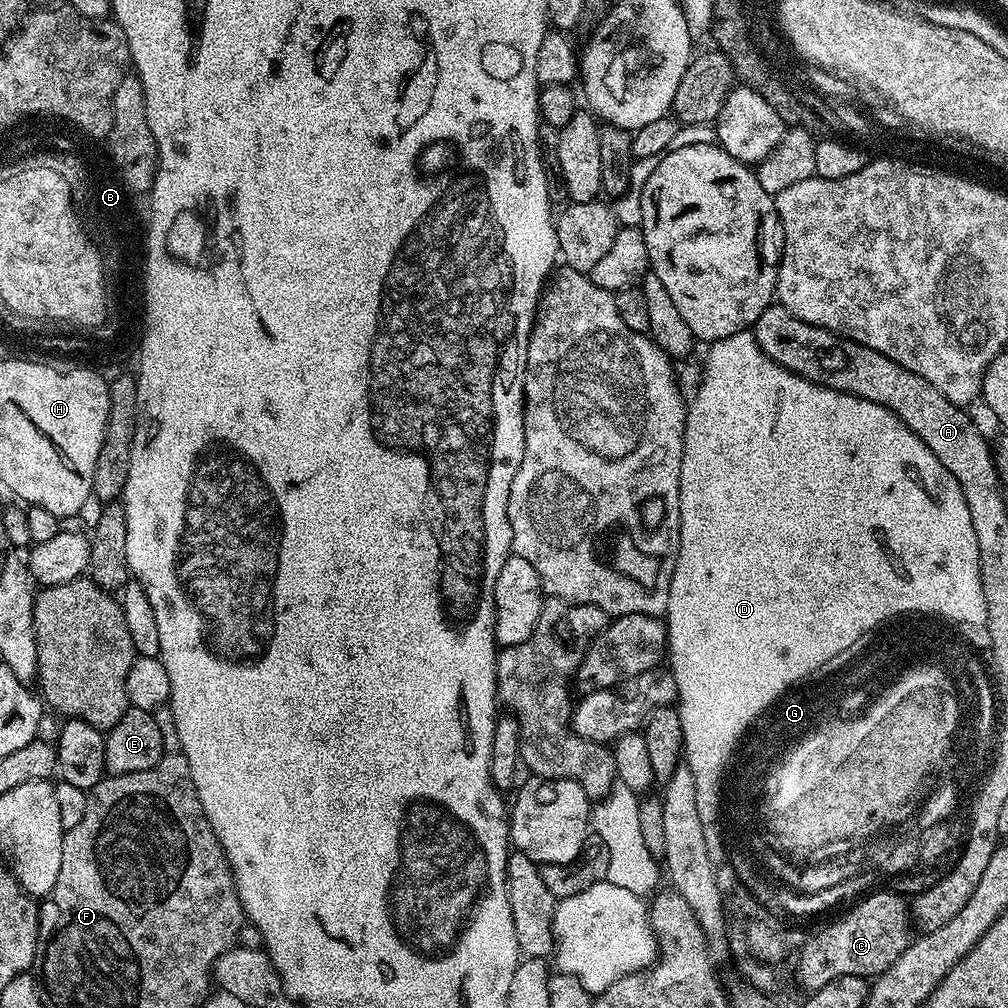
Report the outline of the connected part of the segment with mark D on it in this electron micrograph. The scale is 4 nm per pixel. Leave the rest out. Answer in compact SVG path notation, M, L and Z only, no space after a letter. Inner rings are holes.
M745 330L738 334L730 334L730 338L711 341L707 345L708 353L704 356L704 373L700 376L700 385L696 388L696 397L690 400L684 417L684 453L680 463L680 545L676 555L674 574L670 578L670 594L668 595L668 611L666 613L666 627L668 629L668 646L666 649L666 664L670 669L676 683L676 698L678 711L684 721L684 752L688 769L696 779L696 797L699 803L720 804L722 799L722 781L725 779L726 769L733 758L734 742L744 730L744 724L751 720L752 715L759 711L766 698L774 690L784 688L788 679L798 674L814 670L816 664L821 664L827 656L832 656L832 648L844 648L855 639L856 632L864 632L868 624L873 624L880 616L889 616L890 610L896 608L928 608L930 610L943 610L948 616L962 618L979 618L984 616L986 598L982 598L982 582L980 581L980 559L978 558L978 542L976 531L970 522L970 513L967 510L966 499L954 477L949 474L938 458L927 448L922 438L915 436L889 408L878 402L870 402L866 398L851 396L838 390L830 390L821 384L810 382L790 370L786 370L778 362L774 362L758 346L755 335Z

